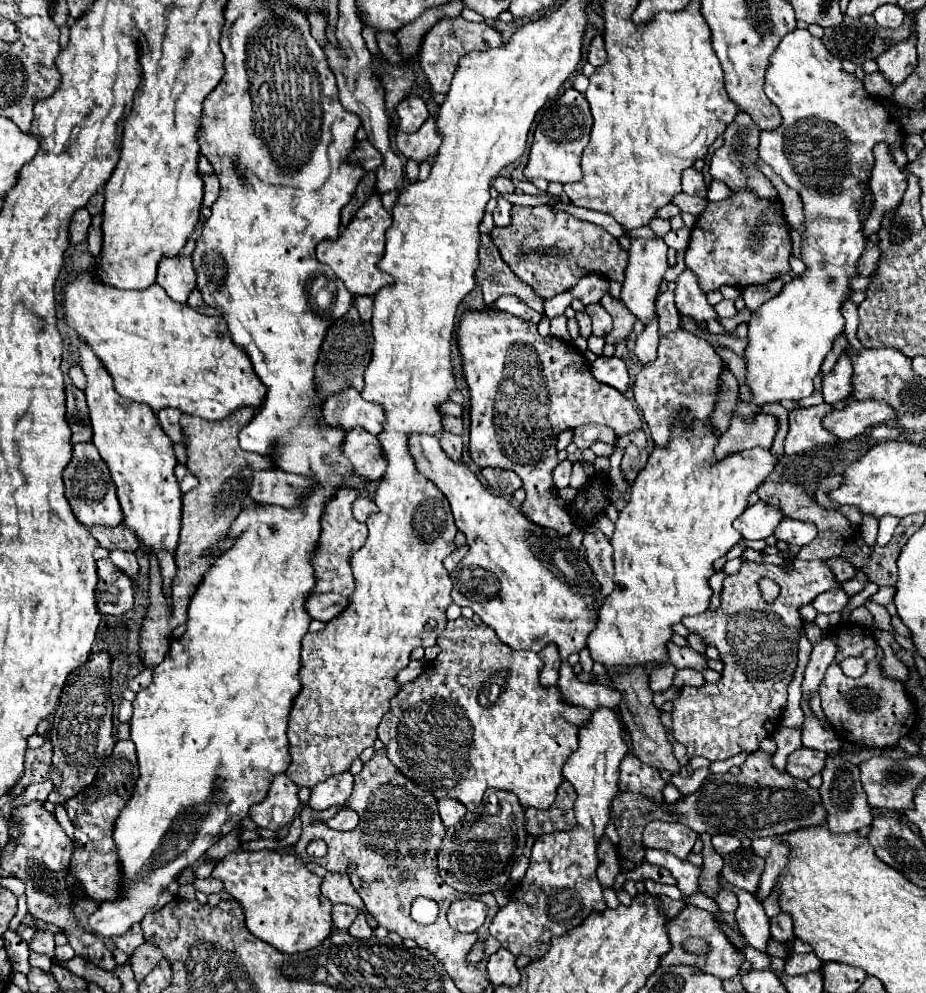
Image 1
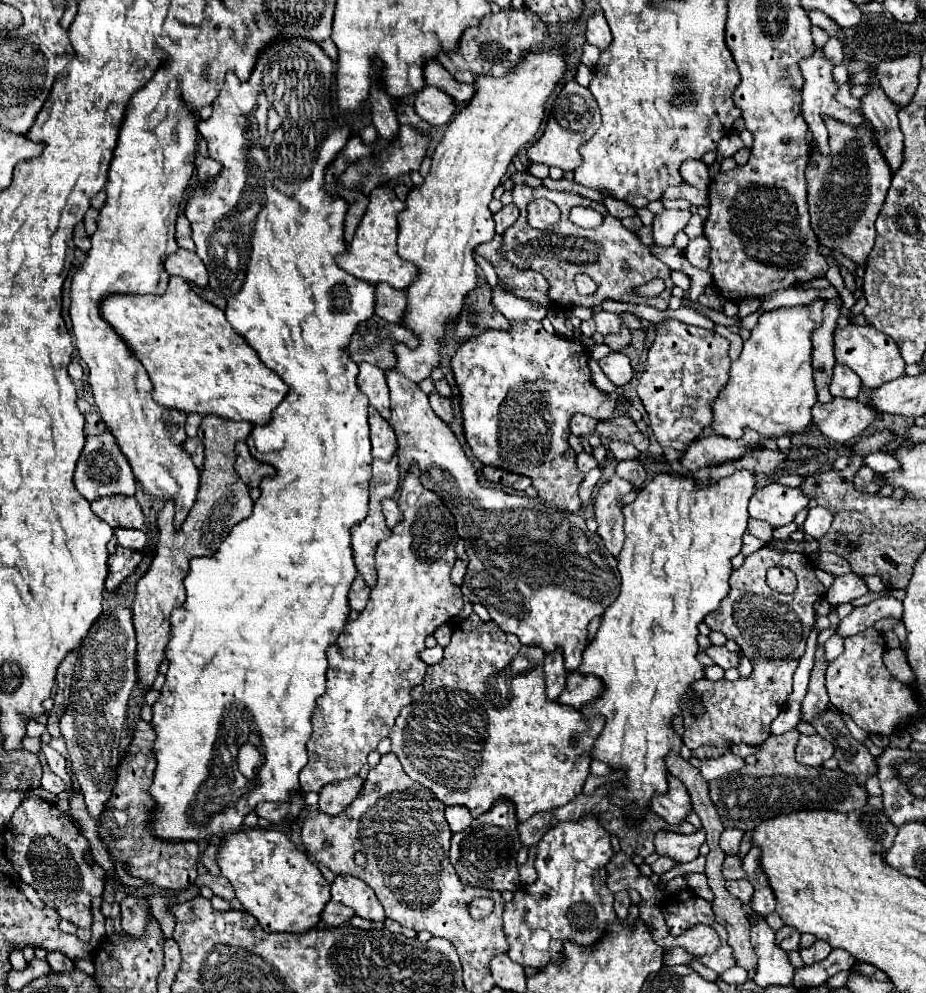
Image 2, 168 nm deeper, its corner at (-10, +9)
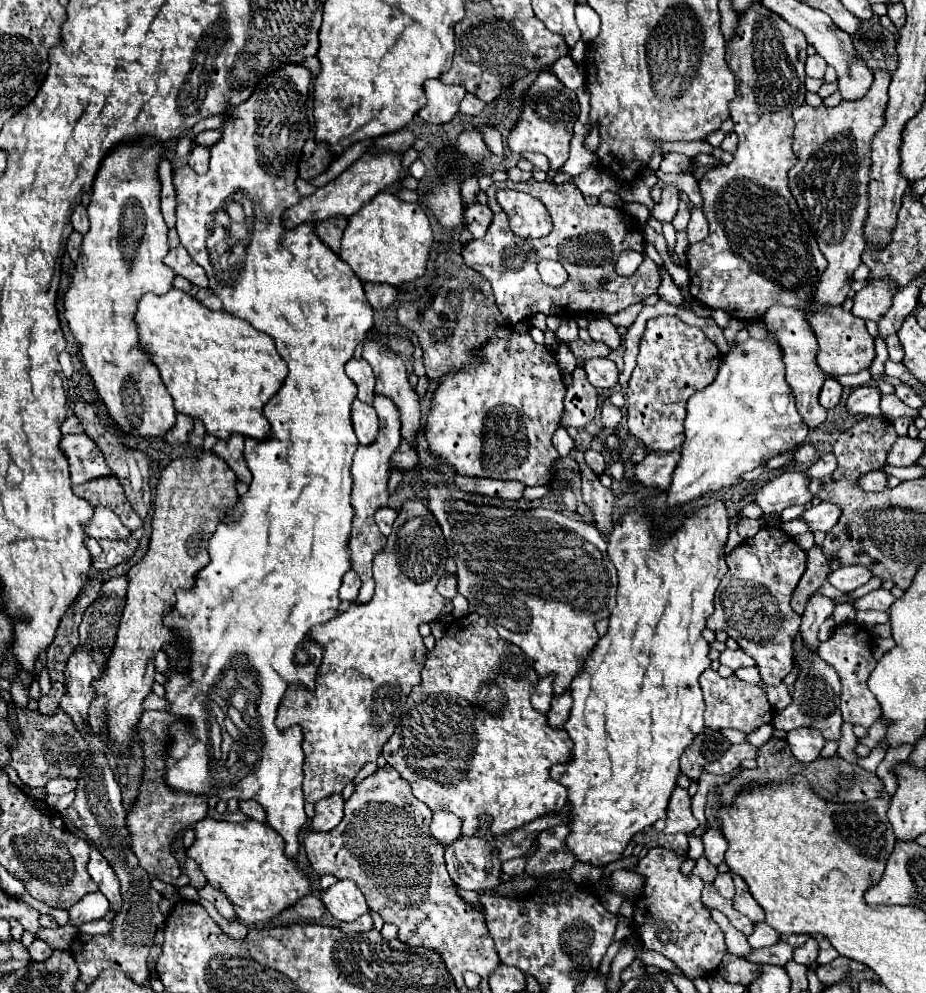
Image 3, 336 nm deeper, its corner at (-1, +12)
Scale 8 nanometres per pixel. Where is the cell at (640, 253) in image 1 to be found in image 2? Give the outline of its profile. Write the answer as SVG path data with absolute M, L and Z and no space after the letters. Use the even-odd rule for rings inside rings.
M664 209L662 213L658 213L652 223L654 247L672 247L674 235L684 229L690 215L692 215L690 211L676 211L676 209Z

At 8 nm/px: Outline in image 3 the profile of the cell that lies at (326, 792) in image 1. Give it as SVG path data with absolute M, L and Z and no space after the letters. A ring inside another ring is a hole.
M333 794L331 798L325 798L317 802L315 806L315 818L311 820L313 832L329 832L333 830L343 818L343 798L339 794Z

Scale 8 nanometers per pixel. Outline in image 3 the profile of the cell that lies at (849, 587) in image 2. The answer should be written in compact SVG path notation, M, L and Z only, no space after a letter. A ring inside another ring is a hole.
M841 566L839 570L829 574L829 582L841 592L853 592L855 588L869 582L873 574L865 566Z

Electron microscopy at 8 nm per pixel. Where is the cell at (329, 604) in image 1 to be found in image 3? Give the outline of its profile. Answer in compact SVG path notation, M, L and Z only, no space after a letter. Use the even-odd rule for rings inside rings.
M347 570L345 576L343 576L343 584L339 588L339 598L353 602L357 598L357 594L359 594L359 588L361 588L361 580L357 578L357 572Z

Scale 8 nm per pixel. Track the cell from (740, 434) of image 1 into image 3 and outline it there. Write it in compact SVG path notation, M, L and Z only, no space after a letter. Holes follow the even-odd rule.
M679 450L649 452L643 458L643 462L635 464L635 480L647 488L667 490L677 462L679 462Z

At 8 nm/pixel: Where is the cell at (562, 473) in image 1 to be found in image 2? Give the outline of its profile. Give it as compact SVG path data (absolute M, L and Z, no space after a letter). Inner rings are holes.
M578 453L576 455L576 465L578 465L578 471L582 471L584 475L588 471L592 471L594 467L598 467L598 463L596 463L596 459L594 459L592 453Z

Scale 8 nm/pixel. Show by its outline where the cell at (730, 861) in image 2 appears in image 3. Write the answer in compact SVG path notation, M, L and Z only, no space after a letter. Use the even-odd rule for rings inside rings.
M699 858L697 868L693 868L693 874L697 874L703 882L713 882L713 880L715 880L715 876L717 876L719 872L717 872L717 868L715 868L709 860Z

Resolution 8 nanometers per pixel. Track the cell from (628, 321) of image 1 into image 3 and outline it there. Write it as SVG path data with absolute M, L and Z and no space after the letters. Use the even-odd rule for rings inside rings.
M573 340L567 344L569 350L573 352L575 358L581 358L581 360L591 360L591 358L605 358L611 350L601 344L601 342L583 342L583 340Z

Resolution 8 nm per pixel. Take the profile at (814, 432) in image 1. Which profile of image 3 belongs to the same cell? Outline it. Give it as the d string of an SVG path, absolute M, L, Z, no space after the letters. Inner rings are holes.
M859 386L859 388L855 388L851 392L851 396L847 400L847 412L853 414L853 416L879 416L879 418L883 418L881 408L879 408L879 400L881 400L879 388L875 388L875 386Z

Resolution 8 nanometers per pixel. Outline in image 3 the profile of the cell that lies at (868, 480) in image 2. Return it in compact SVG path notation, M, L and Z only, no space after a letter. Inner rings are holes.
M877 470L877 472L869 472L865 476L859 478L859 486L863 490L869 490L869 492L881 492L887 488L887 478L883 474L883 470Z

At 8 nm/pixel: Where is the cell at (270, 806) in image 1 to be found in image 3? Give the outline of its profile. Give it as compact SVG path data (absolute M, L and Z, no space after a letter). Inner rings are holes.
M241 800L241 802L239 802L239 810L241 810L245 816L253 818L253 820L265 822L265 810L263 810L257 802L253 802L253 800Z

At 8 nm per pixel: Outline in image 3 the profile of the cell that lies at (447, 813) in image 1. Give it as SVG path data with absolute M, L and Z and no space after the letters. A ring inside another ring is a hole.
M435 812L429 834L437 838L443 848L447 848L455 842L455 838L461 836L461 820L451 812Z

